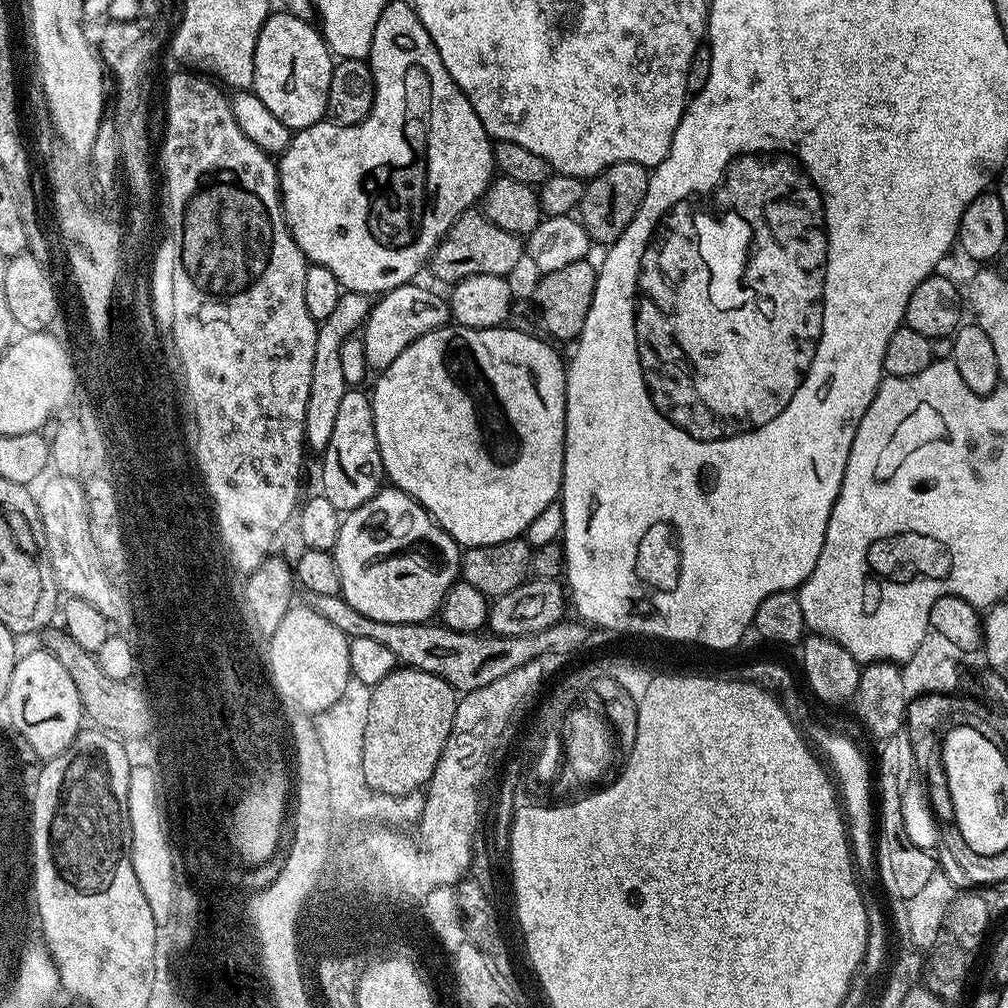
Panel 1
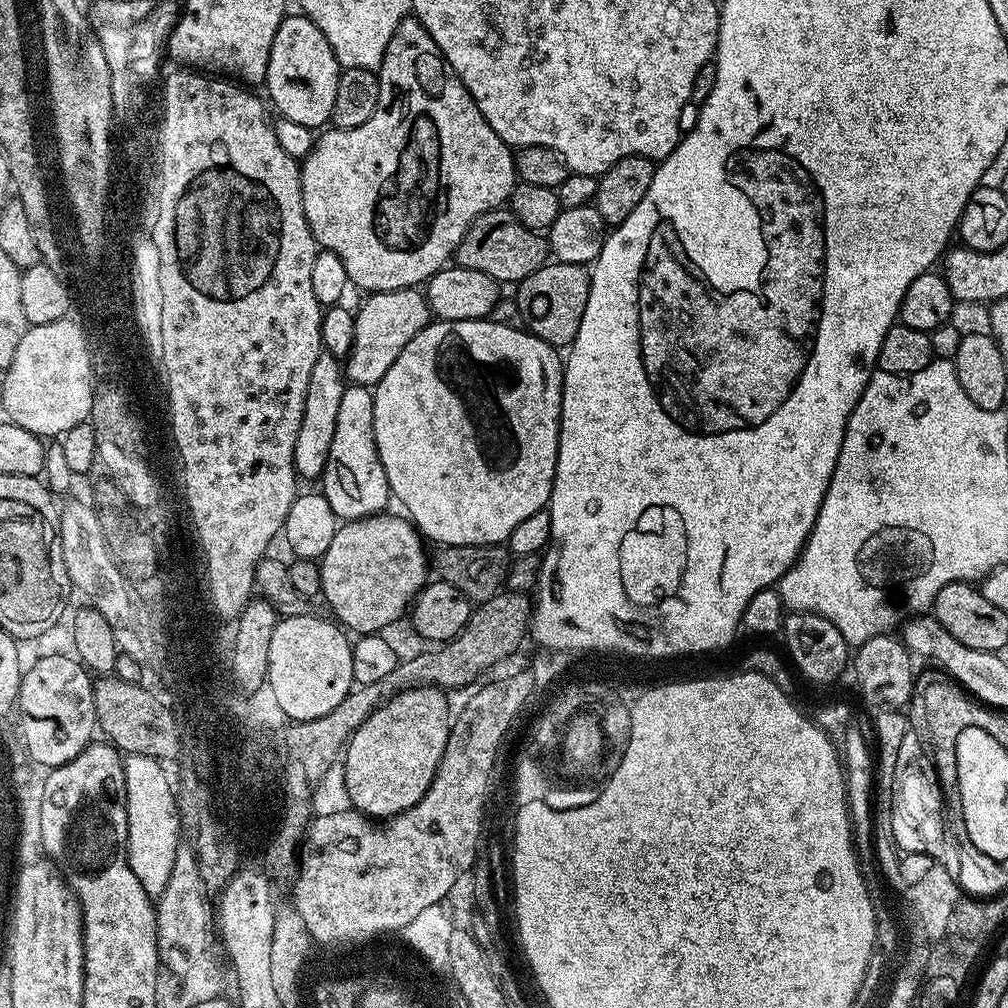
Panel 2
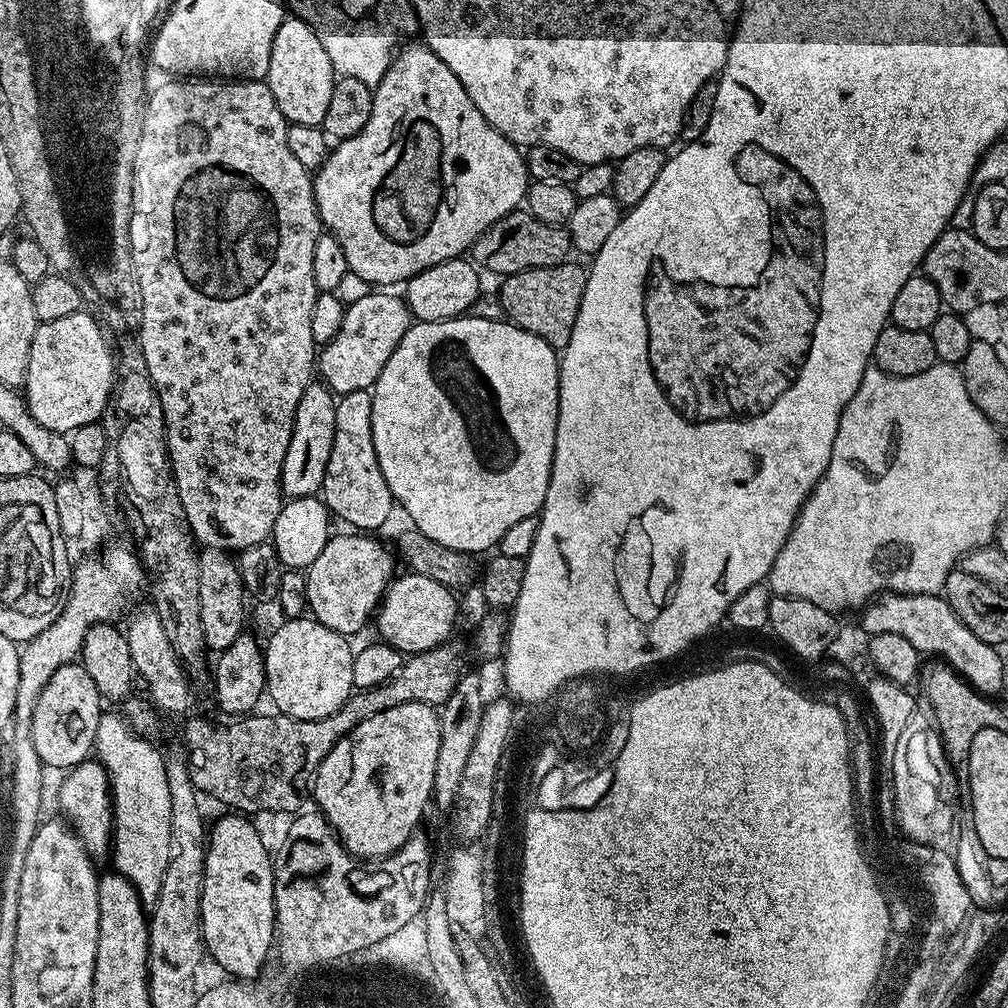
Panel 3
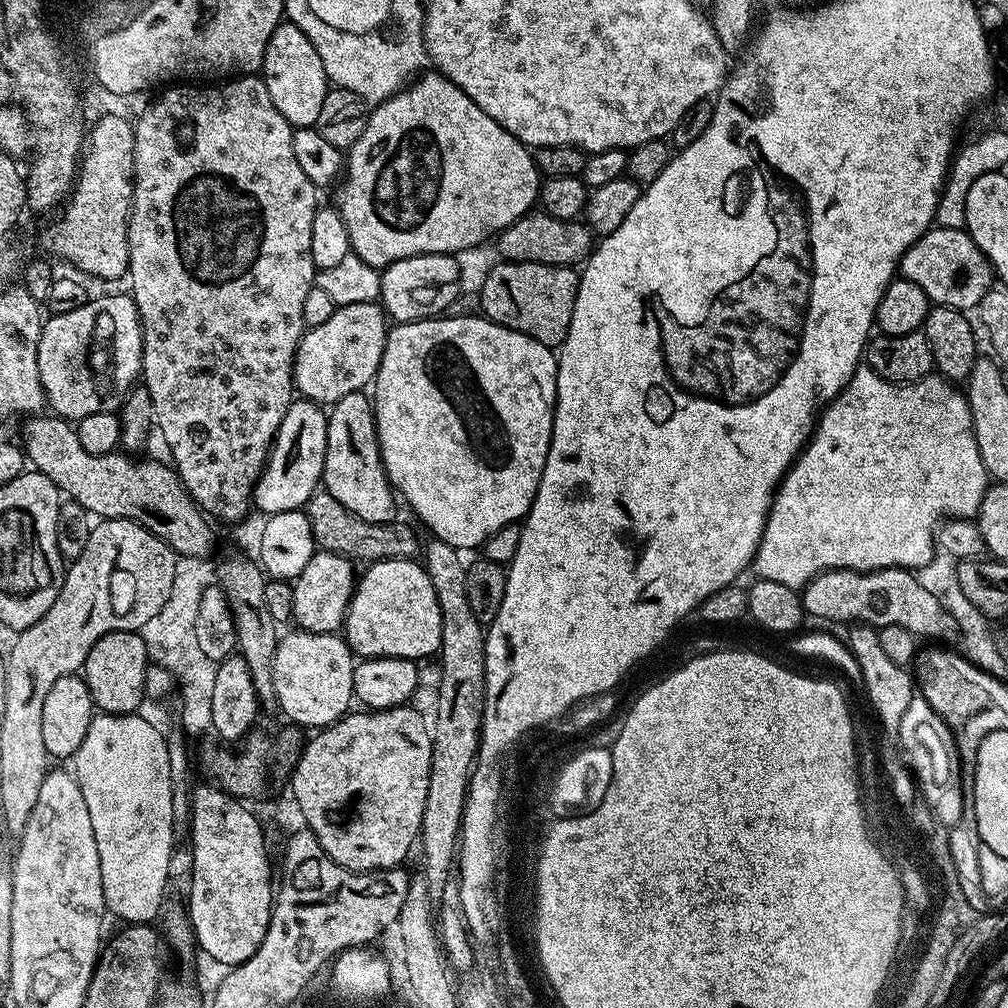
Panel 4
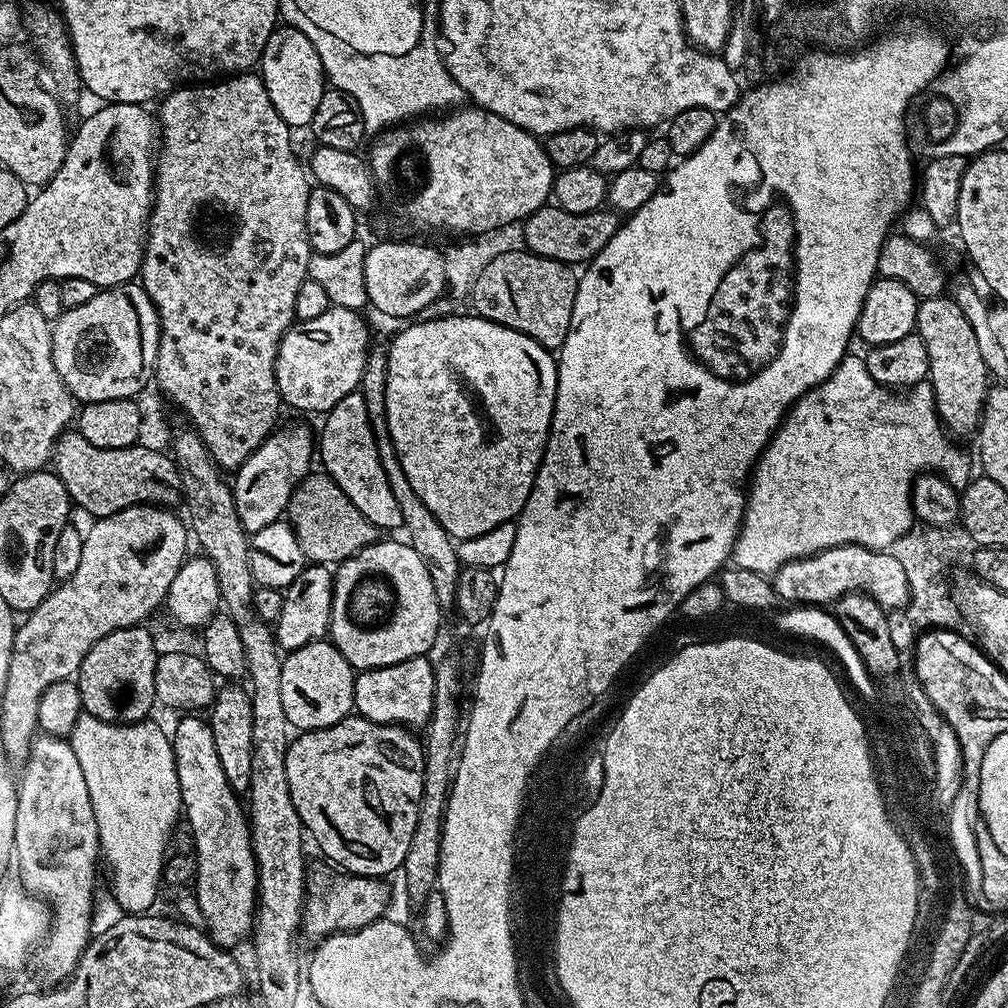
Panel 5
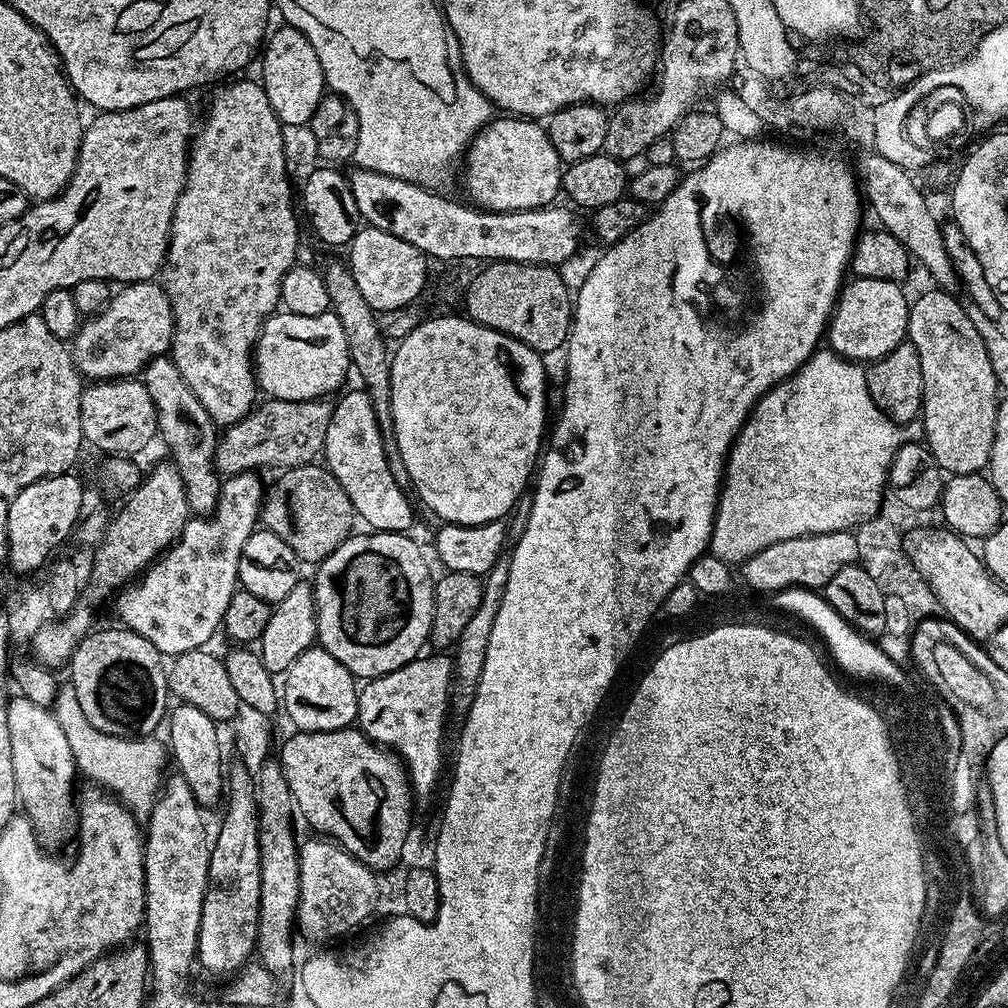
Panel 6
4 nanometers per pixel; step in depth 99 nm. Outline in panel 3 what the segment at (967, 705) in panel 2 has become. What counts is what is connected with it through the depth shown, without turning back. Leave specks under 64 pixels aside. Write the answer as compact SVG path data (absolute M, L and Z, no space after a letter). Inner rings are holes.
M927 661L920 671L920 682L924 684L924 692L927 700L932 706L930 709L935 729L940 733L944 753L947 755L948 763L953 766L953 777L960 774L969 774L969 750L971 740L966 740L966 736L976 734L974 726L980 724L982 729L988 729L988 708L997 708L999 701L991 700L985 697L980 708L972 708L972 700L981 693L977 692L964 678L956 682L960 674L953 671L944 661ZM964 700L968 700L968 704L964 704ZM960 704L964 704L964 708L960 708Z

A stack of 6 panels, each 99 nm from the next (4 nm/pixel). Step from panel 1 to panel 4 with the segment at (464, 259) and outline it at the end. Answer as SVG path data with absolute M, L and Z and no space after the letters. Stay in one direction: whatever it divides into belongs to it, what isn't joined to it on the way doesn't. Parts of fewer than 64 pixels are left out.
M533 210L518 218L508 228L504 229L498 237L500 252L505 261L517 264L518 262L538 262L539 264L563 264L576 266L587 261L594 251L594 233L583 219L563 220L554 218L549 212Z

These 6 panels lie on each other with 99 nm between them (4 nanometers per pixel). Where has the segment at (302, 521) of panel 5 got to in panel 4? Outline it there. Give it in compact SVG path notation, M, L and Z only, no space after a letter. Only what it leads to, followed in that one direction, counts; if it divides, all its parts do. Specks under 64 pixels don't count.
M317 490L308 499L306 511L310 530L314 534L317 545L323 551L344 556L347 560L353 562L406 560L415 557L421 551L422 540L416 537L414 529L407 528L404 524L396 524L397 522L387 524L366 522L358 518L358 514L350 514L350 510L346 510L346 506L342 506L342 502L338 502L338 498L334 498L329 492Z

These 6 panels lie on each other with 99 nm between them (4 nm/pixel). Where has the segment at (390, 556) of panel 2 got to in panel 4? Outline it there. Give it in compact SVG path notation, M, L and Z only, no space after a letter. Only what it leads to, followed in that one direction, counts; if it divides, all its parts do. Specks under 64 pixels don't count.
M317 550L306 562L306 570L298 574L292 584L294 594L294 610L292 620L297 629L306 632L339 633L344 626L344 613L348 611L348 604L352 601L352 592L356 588L358 579L354 571L353 561L347 560L333 552Z

